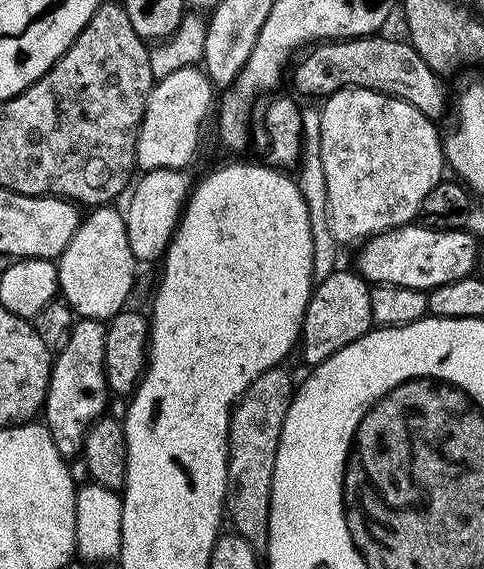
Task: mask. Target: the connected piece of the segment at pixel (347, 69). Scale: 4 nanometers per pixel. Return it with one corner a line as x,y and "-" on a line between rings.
379,33
365,35
359,39
335,39
313,44
309,50
297,56
296,62
289,72
288,79
294,82
295,89
293,88
293,90
299,96
319,95
319,97
325,97
345,87
363,87
408,101
412,105
416,105
416,109
420,109
420,113
424,113
430,119
441,120
441,115
446,111
446,83
442,80
445,78
426,64
424,57
420,57
420,53
410,42
402,40
401,43
398,39
385,39
384,36
385,34

